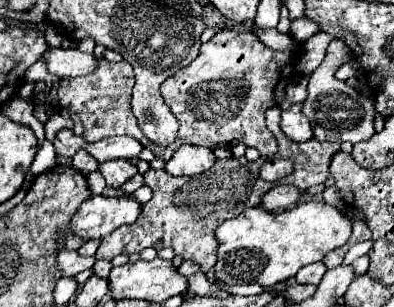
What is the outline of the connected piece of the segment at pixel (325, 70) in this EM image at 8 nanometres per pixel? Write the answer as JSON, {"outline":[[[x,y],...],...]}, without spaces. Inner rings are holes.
{"outline":[[[333,39],[327,47],[327,55],[323,63],[311,73],[309,85],[307,85],[307,99],[303,101],[303,113],[309,117],[311,127],[315,131],[315,137],[319,141],[351,141],[359,143],[369,139],[373,131],[373,117],[375,117],[375,107],[373,101],[357,93],[353,87],[349,87],[345,81],[335,79],[335,71],[341,63],[346,63],[353,59],[349,47],[341,43],[341,39]],[[361,103],[361,105],[359,105]]]}

